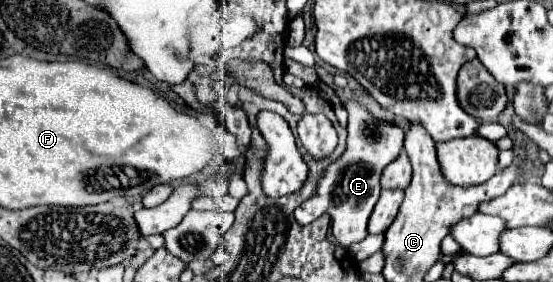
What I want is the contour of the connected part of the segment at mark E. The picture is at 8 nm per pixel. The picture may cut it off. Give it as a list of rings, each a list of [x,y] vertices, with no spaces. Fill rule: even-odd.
[[[355,101],[347,103],[349,123],[347,123],[347,149],[345,153],[327,167],[323,179],[319,181],[317,195],[305,203],[301,203],[295,211],[295,219],[303,225],[313,223],[323,211],[331,215],[331,231],[341,247],[351,247],[353,243],[363,241],[367,235],[367,219],[379,199],[379,177],[383,167],[397,159],[403,147],[403,131],[401,127],[375,119],[367,113],[367,109]]]

